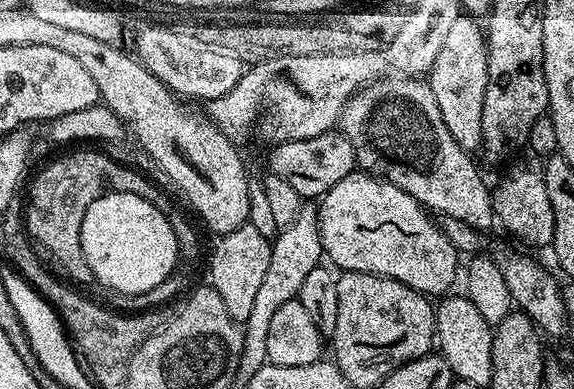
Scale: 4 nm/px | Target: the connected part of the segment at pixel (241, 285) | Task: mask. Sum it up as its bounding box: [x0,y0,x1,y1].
[208,222,271,321]

